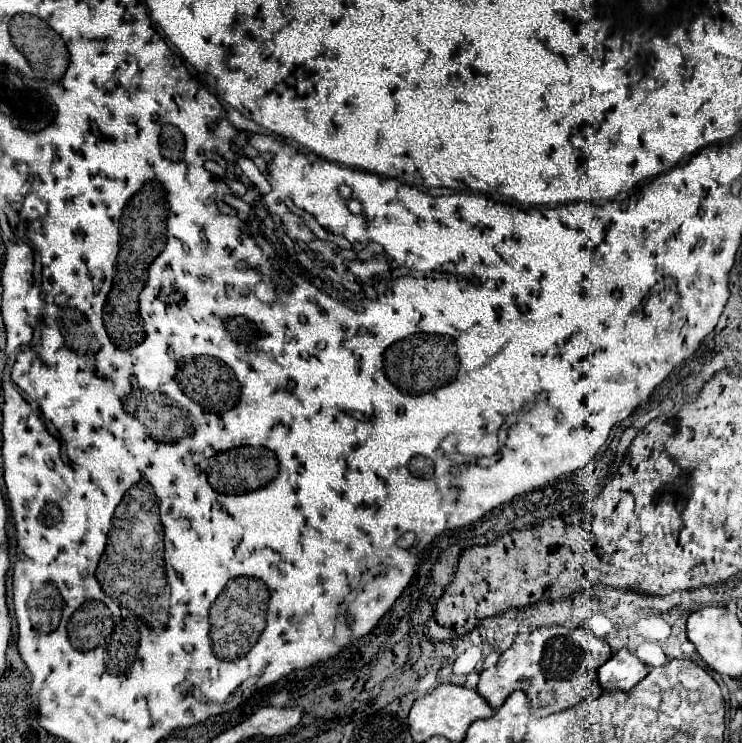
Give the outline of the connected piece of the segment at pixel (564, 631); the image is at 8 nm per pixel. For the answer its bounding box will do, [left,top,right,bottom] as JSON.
[478,627,610,717]

